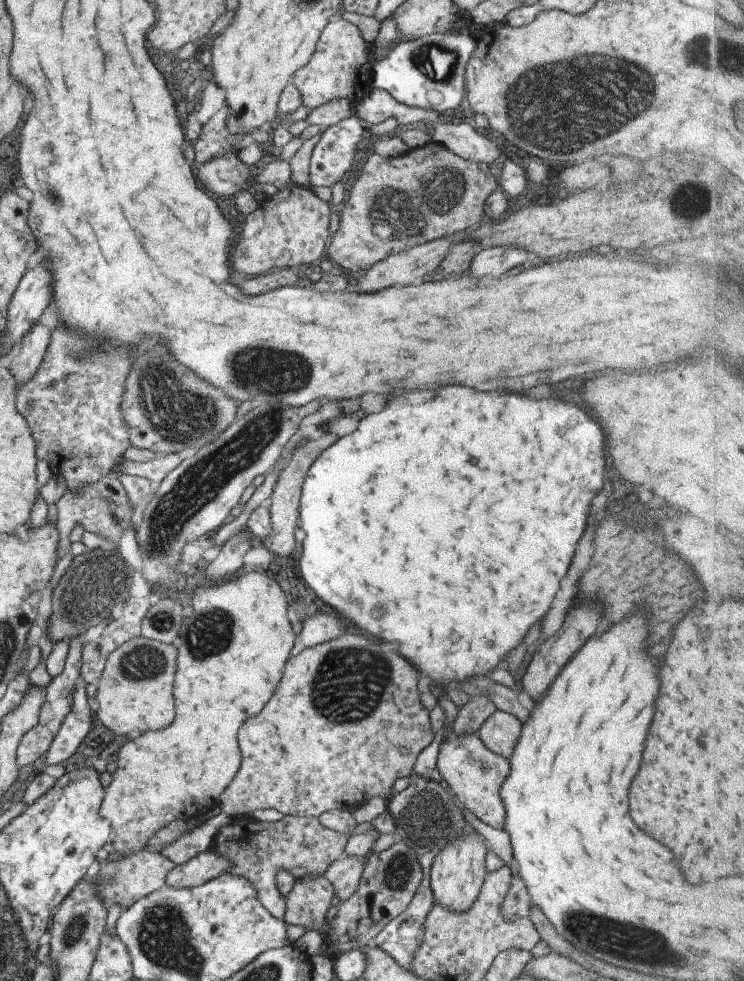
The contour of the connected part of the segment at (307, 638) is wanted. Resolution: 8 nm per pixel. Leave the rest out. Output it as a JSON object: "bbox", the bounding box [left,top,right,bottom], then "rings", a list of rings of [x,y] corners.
{"bbox":[291,612,343,657],"rings":[[[317,612],[315,616],[307,618],[301,616],[301,632],[294,637],[294,645],[291,649],[291,657],[295,656],[297,652],[301,652],[303,648],[313,646],[313,644],[319,644],[335,637],[338,637],[343,632],[343,625],[339,623],[339,620],[335,620],[335,616],[331,614],[323,614],[323,612]]]}

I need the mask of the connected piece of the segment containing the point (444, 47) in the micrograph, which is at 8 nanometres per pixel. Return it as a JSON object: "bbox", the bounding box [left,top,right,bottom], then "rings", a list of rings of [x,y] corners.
{"bbox":[371,29,478,115],"rings":[[[475,29],[455,35],[433,33],[411,41],[397,38],[382,61],[373,60],[371,88],[388,92],[398,103],[408,107],[453,115],[464,96],[466,66],[477,33],[478,30]]]}

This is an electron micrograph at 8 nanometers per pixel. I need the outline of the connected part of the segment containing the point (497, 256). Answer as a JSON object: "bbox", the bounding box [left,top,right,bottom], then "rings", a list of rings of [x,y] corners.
{"bbox":[467,247,526,278],"rings":[[[489,247],[472,256],[467,272],[473,277],[499,278],[511,267],[523,263],[526,256],[526,250],[517,247]]]}

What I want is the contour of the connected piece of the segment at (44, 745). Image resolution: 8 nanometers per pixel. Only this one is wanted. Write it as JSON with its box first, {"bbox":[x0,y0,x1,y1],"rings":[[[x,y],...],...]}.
{"bbox":[16,725,51,766],"rings":[[[37,725],[29,729],[22,737],[16,750],[16,764],[27,766],[27,764],[37,765],[43,754],[45,754],[50,742],[51,733],[45,726]]]}

